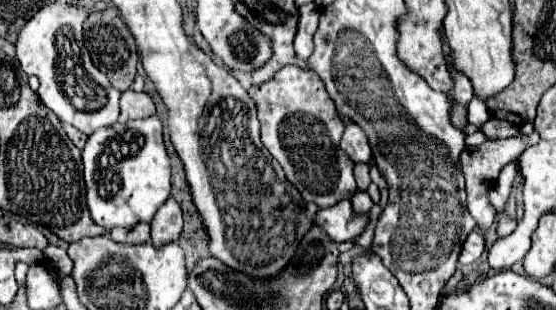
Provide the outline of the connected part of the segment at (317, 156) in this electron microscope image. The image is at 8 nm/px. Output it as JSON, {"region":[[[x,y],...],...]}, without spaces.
{"region":[[[288,65],[270,81],[250,87],[248,95],[258,109],[262,145],[282,165],[286,179],[300,191],[304,201],[312,201],[318,207],[330,207],[356,193],[356,181],[352,175],[354,163],[340,149],[344,123],[340,121],[336,105],[328,97],[322,79],[314,71]]]}

